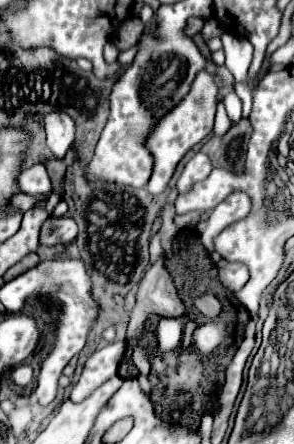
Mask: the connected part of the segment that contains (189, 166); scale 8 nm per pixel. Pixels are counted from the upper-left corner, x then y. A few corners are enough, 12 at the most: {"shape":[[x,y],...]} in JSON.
{"shape":[[203,153],[186,164],[177,182],[179,194],[211,173],[209,157]]}

